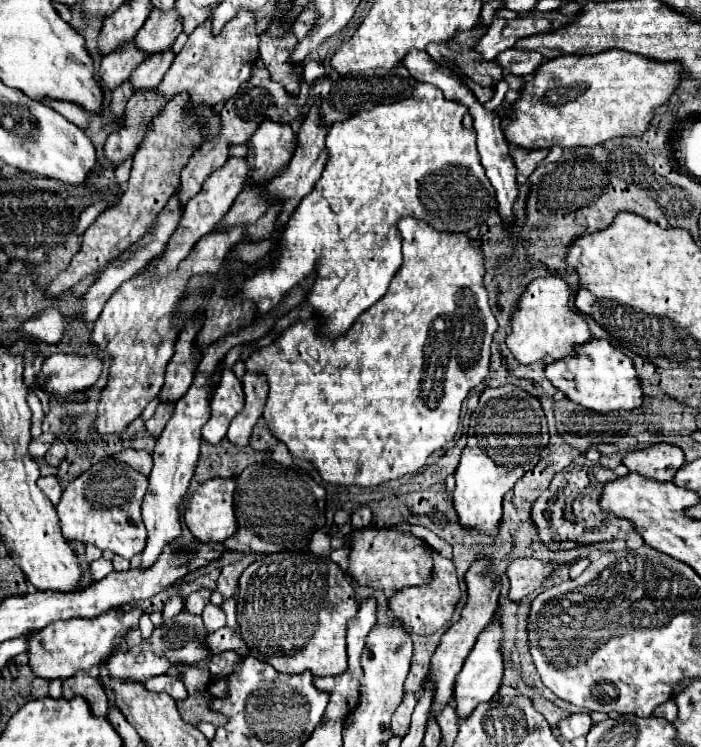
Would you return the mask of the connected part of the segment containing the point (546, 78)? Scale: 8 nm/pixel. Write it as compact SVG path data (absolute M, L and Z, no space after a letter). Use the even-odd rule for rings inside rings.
M606 50L592 56L564 54L544 62L534 78L522 90L522 98L514 104L516 114L512 114L510 124L504 128L508 142L528 148L576 148L576 146L598 146L616 136L642 136L656 116L656 108L668 104L674 90L680 86L684 70L680 62L660 62L650 60L626 50Z

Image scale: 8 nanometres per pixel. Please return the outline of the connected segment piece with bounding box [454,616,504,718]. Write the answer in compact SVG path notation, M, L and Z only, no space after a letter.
M494 616L494 620L484 628L484 632L478 636L470 656L466 658L464 662L464 668L460 670L458 678L456 678L456 688L454 688L454 706L456 706L456 712L460 718L466 718L470 716L470 712L490 700L502 686L502 676L504 676L504 660L502 660L502 640L504 640L504 634L502 634L502 626L500 626L500 620L498 616Z

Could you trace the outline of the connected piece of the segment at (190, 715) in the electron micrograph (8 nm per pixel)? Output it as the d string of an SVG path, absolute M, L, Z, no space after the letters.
M180 664L178 666L182 672L182 680L188 691L188 697L185 700L176 701L177 708L182 718L186 722L210 722L214 726L226 724L226 716L212 712L208 708L208 702L212 696L208 694L208 684L210 684L210 672L206 668L198 666L188 666Z

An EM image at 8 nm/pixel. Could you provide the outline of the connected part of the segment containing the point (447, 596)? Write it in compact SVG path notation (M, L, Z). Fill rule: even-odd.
M428 545L433 556L433 577L430 584L426 586L416 586L416 588L402 588L398 590L390 600L388 600L388 614L392 614L398 622L402 620L402 624L420 636L430 636L436 630L440 630L444 624L448 624L452 620L454 608L462 596L460 586L458 586L458 578L456 578L456 568L450 560L442 558L438 552Z

